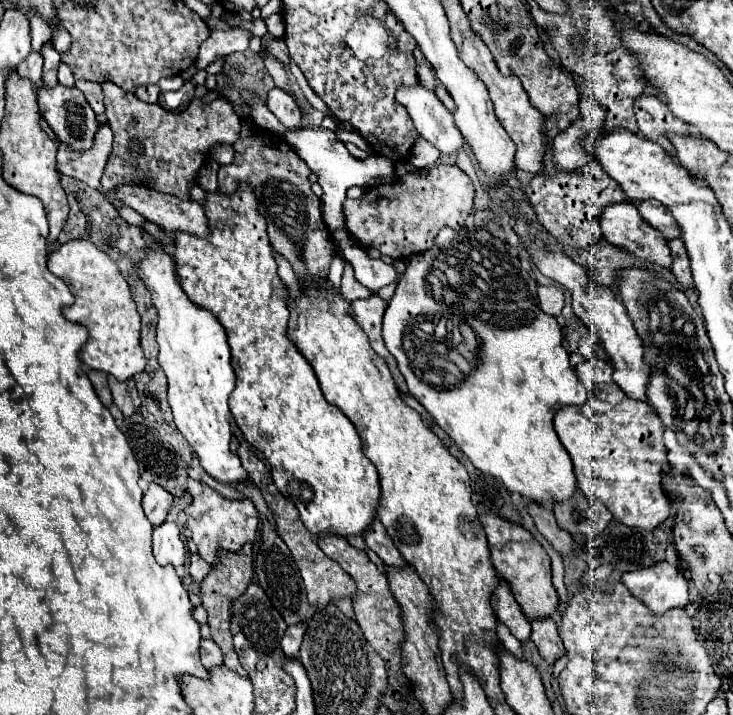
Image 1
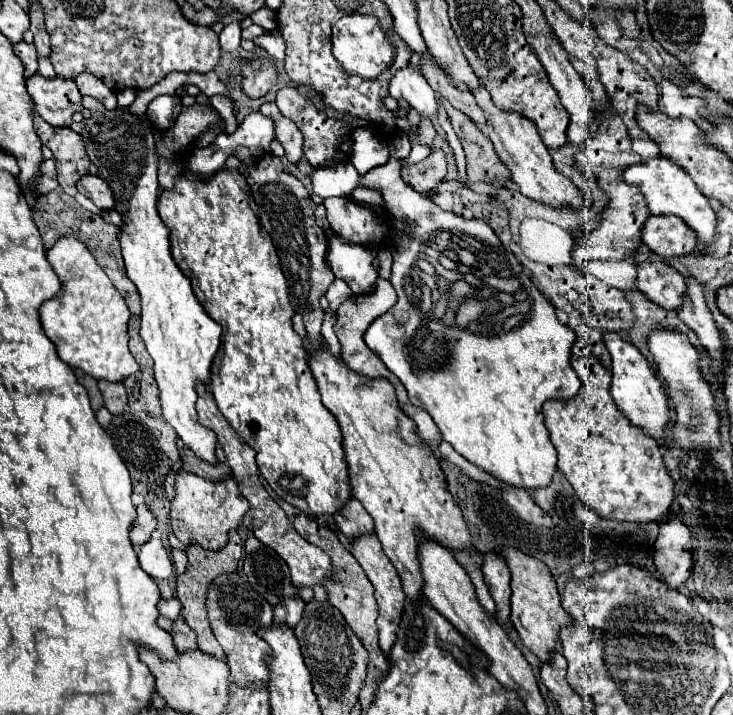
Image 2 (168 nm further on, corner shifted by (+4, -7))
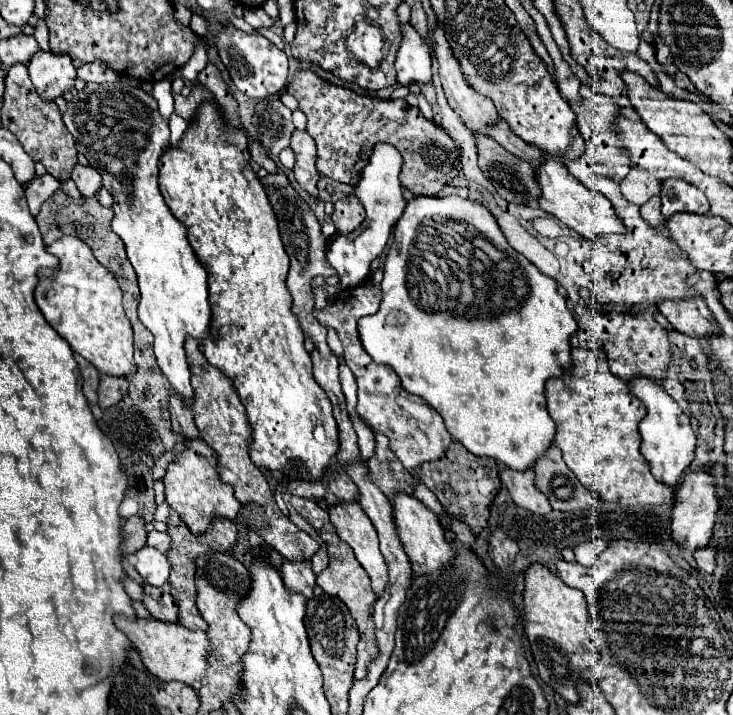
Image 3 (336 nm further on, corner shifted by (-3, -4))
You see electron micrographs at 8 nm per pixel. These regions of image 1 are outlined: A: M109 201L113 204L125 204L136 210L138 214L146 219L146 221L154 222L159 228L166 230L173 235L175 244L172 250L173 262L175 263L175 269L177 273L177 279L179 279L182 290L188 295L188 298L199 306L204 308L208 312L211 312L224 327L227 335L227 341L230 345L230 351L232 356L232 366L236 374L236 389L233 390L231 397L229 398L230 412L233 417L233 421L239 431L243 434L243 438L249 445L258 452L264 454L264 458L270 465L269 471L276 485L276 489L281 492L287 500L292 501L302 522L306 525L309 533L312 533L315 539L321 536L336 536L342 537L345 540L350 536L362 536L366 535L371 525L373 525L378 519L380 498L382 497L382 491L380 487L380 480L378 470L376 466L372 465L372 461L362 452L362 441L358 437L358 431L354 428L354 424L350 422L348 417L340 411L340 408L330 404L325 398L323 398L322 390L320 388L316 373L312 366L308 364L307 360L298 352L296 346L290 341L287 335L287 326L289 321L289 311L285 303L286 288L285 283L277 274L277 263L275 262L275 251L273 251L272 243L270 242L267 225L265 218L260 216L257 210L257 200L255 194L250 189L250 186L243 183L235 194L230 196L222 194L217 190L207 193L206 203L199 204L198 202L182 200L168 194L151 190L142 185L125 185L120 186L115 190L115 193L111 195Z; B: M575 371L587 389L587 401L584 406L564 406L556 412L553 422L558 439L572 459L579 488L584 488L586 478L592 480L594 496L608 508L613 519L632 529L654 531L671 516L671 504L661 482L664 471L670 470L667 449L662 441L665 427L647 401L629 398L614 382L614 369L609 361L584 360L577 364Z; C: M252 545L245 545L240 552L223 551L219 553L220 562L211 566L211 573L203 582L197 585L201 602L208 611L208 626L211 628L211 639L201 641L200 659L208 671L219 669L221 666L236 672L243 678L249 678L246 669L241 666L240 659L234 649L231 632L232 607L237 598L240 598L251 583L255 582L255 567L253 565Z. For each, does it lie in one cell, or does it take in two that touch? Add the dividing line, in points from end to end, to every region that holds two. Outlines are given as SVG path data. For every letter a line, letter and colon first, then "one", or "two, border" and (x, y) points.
A: two, border (203, 205), (210, 229), (206, 237), (183, 231), (175, 231), (172, 234)
B: one
C: two, border (212, 638), (219, 647), (225, 664)

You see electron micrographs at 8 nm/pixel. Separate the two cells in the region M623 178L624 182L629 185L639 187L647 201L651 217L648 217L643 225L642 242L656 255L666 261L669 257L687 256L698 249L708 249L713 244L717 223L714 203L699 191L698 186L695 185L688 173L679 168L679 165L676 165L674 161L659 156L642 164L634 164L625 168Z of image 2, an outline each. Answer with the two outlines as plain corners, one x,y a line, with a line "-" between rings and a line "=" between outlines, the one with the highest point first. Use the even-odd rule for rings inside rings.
664,156
642,164
634,164
623,171
624,182
639,187
647,201
651,215
674,215
680,217
690,229
698,234
698,249
708,249
715,239
716,212
714,203
699,191
684,169
=
651,215
646,219
642,228
642,242
649,247
656,255
668,260
669,257
689,255
698,251
698,234
688,225
674,215

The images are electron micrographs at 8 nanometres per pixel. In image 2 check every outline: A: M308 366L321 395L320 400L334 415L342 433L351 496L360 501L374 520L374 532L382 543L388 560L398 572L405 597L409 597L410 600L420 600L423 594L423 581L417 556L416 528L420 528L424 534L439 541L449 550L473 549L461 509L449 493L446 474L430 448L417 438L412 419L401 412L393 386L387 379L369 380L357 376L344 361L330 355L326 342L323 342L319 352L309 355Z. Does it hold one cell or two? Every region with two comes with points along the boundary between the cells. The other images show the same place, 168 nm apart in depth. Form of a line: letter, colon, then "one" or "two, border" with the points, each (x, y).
A: one

